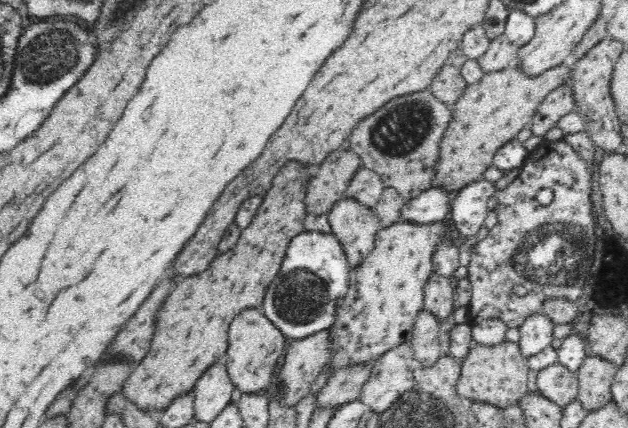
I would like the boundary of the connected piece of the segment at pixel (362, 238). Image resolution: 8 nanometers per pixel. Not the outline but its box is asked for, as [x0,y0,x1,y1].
[328,197,382,269]

